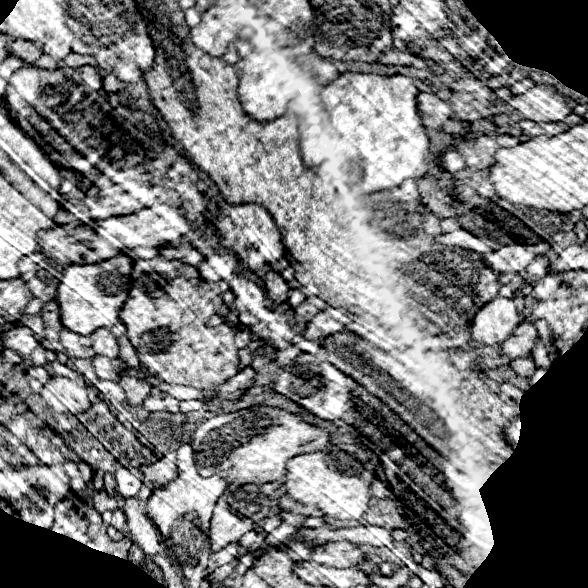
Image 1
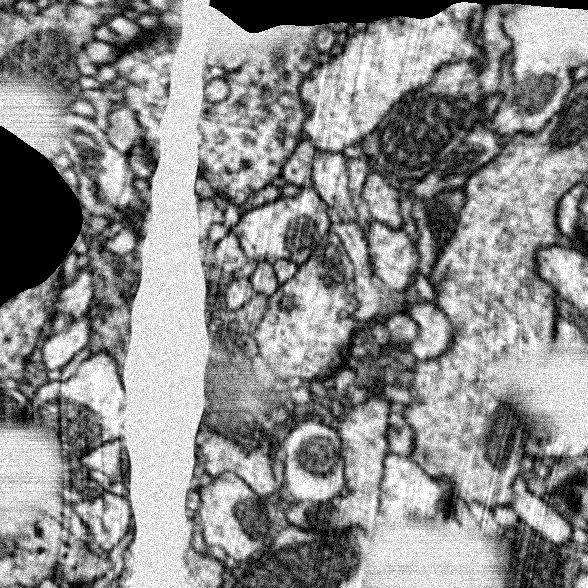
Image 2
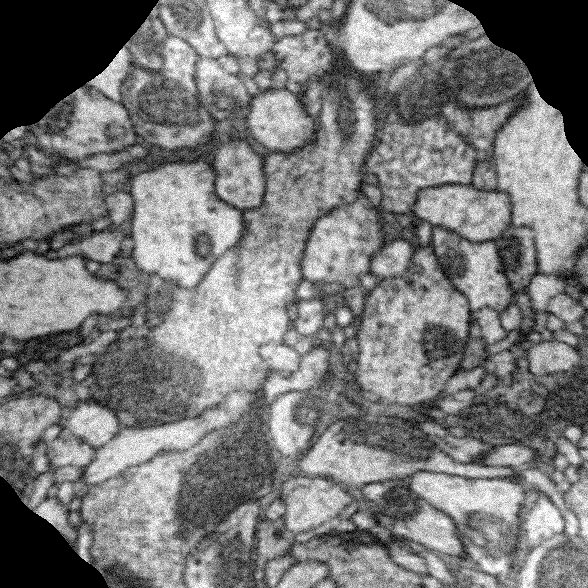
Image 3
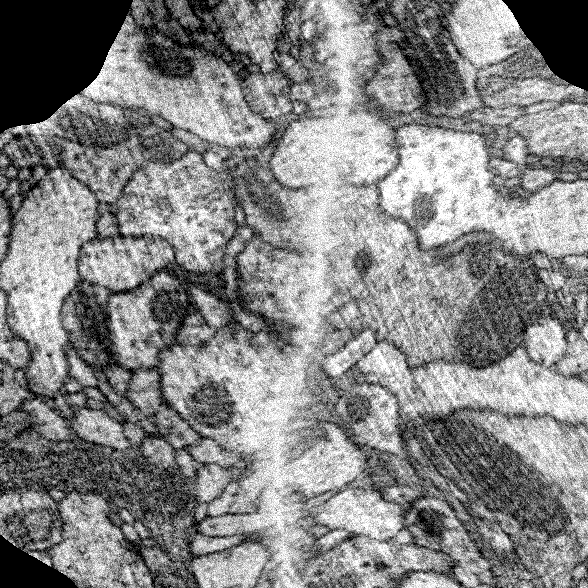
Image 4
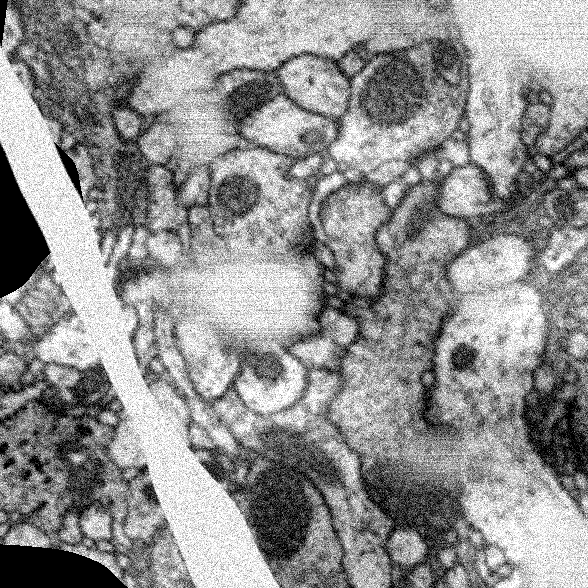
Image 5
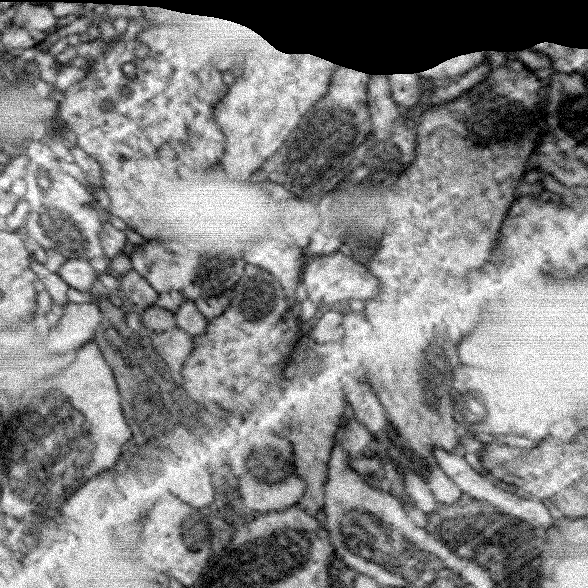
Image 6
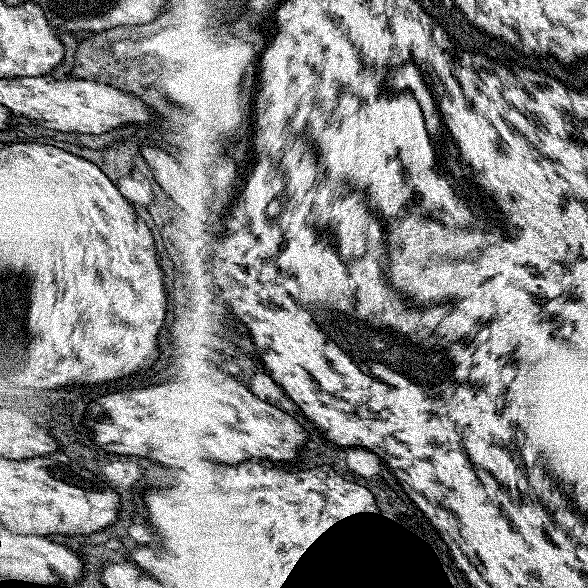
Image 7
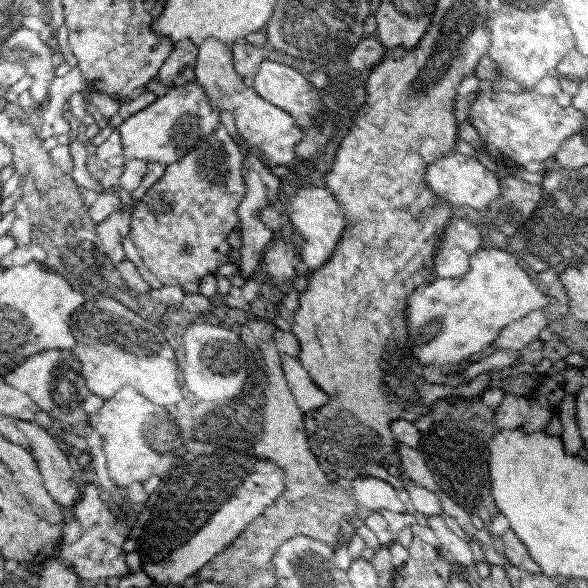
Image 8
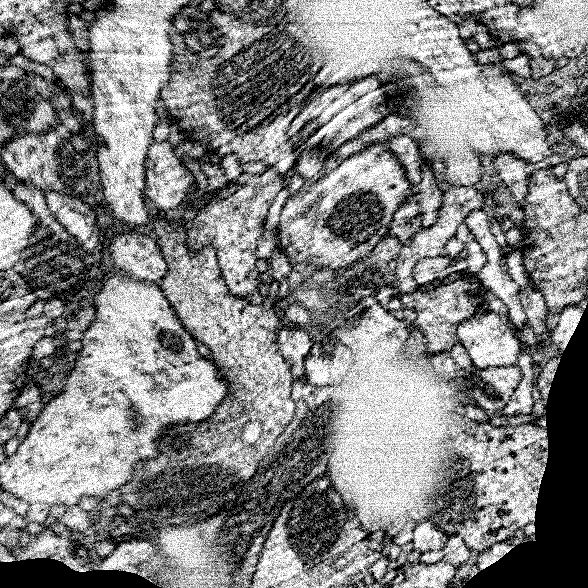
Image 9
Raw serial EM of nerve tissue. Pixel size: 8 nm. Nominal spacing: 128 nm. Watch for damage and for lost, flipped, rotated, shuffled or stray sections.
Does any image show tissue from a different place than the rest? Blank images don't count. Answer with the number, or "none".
7

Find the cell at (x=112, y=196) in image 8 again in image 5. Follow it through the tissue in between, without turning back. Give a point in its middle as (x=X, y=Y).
(x=205, y=246)

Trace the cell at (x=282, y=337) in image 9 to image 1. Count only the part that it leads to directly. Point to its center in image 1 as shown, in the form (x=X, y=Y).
(x=277, y=288)

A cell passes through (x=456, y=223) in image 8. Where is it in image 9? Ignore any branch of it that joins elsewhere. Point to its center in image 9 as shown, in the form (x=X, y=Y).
(x=140, y=258)

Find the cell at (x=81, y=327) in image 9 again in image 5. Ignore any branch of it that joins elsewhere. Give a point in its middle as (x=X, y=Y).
(x=545, y=379)

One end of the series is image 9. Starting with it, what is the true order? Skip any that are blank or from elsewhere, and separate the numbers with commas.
9, 5, 4, 3, 1, 8, 2, 6

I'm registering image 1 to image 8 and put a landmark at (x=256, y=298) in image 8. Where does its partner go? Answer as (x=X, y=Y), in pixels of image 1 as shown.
(x=277, y=313)

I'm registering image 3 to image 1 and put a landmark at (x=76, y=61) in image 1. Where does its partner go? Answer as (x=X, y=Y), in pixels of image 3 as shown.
(x=457, y=26)

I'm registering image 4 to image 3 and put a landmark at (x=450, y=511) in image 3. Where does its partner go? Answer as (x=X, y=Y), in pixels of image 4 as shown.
(x=248, y=579)

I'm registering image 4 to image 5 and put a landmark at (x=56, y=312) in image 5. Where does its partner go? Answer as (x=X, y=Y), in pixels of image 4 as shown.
(x=186, y=581)

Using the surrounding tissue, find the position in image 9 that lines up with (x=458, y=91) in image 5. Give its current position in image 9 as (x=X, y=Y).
(x=177, y=66)

